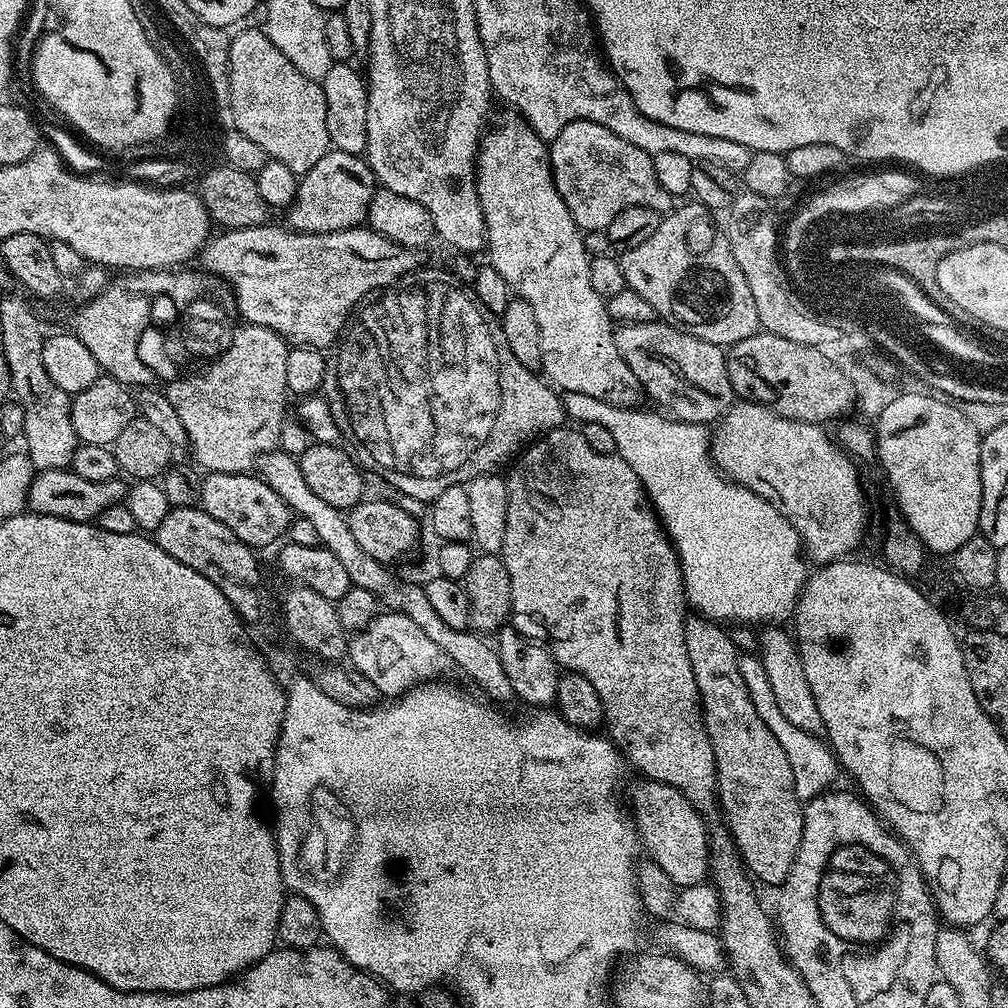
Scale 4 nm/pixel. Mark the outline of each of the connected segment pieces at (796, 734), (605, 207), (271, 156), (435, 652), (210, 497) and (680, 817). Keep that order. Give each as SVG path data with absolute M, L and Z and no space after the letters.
M743 653L739 658L738 670L745 679L747 693L750 694L750 700L754 703L758 716L762 722L766 723L774 738L782 745L782 750L786 751L786 756L790 761L790 768L794 773L794 790L801 802L807 802L818 797L824 791L827 791L838 773L838 761L831 751L831 747L819 736L808 733L797 726L785 715L783 715L779 705L771 690L768 674L763 666L762 659L755 653Z
M570 122L551 140L550 155L558 194L562 194L562 202L566 202L581 233L605 231L630 206L650 206L661 214L674 207L674 198L662 190L658 174L654 174L652 157L598 122Z
M259 27L245 29L231 37L229 46L229 77L236 118L246 137L262 146L268 160L290 166L299 178L330 150L324 89L317 81L306 78Z
M391 610L381 611L373 620L351 637L347 659L351 667L357 668L374 686L378 686L381 697L395 698L404 695L409 688L431 681L446 665L444 651L413 622L406 614Z
M209 472L201 479L199 507L203 508L210 518L218 518L226 530L230 530L236 537L253 550L261 550L267 544L275 542L279 536L287 533L289 524L294 519L294 513L288 507L288 503L276 493L267 482L261 480L259 475L239 472L238 474L222 474L221 472Z
M647 778L641 781L641 784L636 784L632 788L630 816L636 825L636 834L643 851L645 848L650 859L658 866L662 866L662 870L666 870L666 874L670 874L670 878L681 889L705 883L710 876L708 871L708 833L710 829L708 825L704 823L698 810L694 810L691 802L678 790L674 790L674 786Z

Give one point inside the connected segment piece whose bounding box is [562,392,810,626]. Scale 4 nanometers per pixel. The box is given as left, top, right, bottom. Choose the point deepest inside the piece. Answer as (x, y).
(741, 561)

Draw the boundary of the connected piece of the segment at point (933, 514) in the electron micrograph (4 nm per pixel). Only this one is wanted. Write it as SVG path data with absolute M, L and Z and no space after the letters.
M901 391L894 402L882 410L880 416L874 420L874 435L876 437L876 454L875 459L880 460L880 468L884 471L884 476L888 479L888 484L892 487L892 496L896 499L896 504L900 507L903 523L909 528L914 535L918 537L921 544L929 553L944 552L950 554L962 546L962 542L967 542L970 537L977 535L980 526L980 507L982 506L982 478L980 477L980 438L981 429L976 429L976 424L963 412L955 403L941 398L939 395L930 394L927 396L924 392L906 392Z

